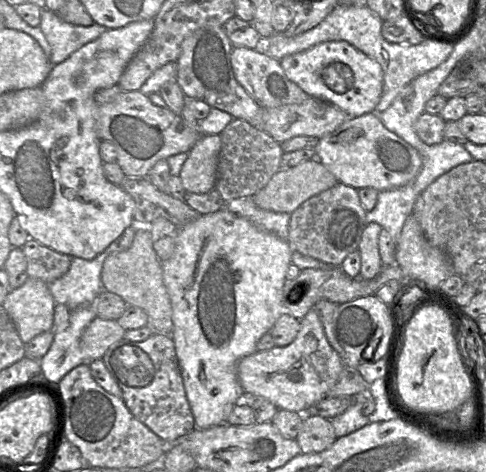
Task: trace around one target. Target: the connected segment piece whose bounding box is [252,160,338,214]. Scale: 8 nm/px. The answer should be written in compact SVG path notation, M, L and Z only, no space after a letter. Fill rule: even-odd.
M308 160L294 167L280 168L252 199L263 210L291 214L303 202L337 183L336 177L320 161Z

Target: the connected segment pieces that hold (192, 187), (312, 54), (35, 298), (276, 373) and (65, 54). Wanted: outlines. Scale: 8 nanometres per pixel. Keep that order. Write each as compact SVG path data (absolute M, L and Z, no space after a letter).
M202 135L188 151L179 177L186 193L204 194L215 189L221 139Z
M346 41L319 43L280 60L286 77L311 98L338 107L349 117L375 112L383 90L383 71L378 62Z
M28 278L22 286L10 290L2 306L26 344L40 333L53 329L55 304L46 282Z
M312 308L300 320L300 330L292 343L242 358L237 364L237 375L246 396L261 396L278 410L305 415L311 405L328 396L342 369L343 362L328 343L322 323Z
M41 7L40 29L51 47L52 65L65 61L83 45L98 38L107 28L97 23L91 26L73 25L63 21L57 13Z

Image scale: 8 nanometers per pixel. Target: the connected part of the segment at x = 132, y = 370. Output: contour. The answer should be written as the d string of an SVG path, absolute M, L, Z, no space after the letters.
M152 334L141 342L121 339L108 348L101 360L121 388L128 410L156 436L171 442L196 428L171 335Z

